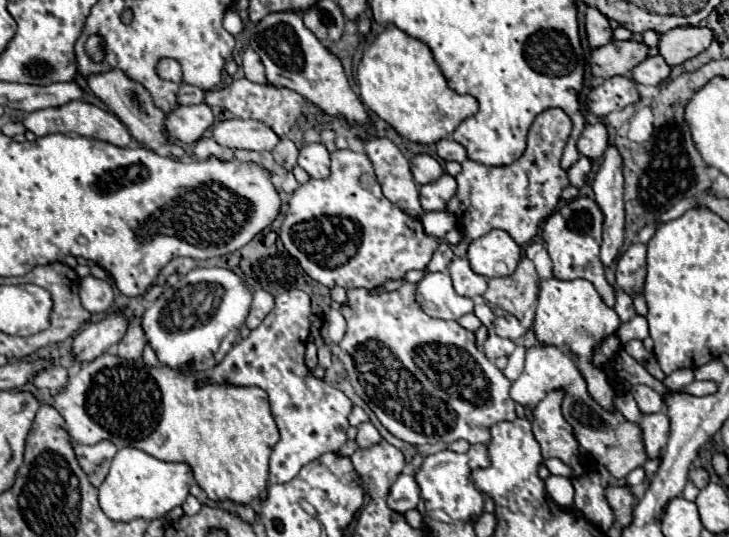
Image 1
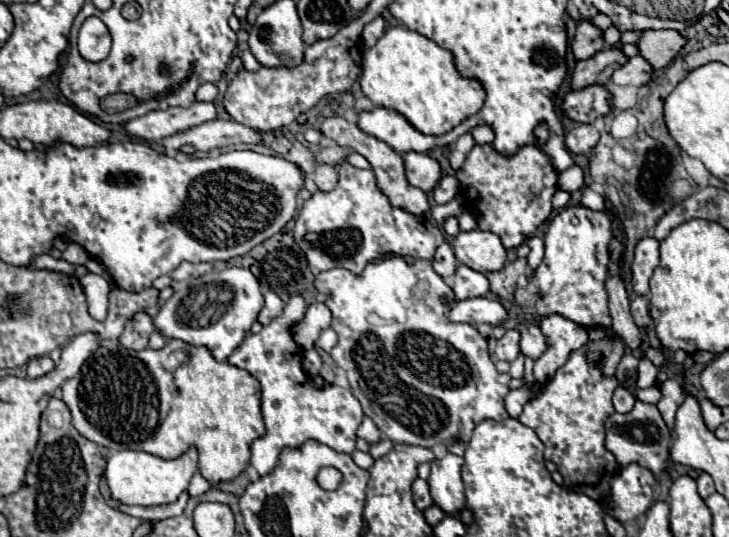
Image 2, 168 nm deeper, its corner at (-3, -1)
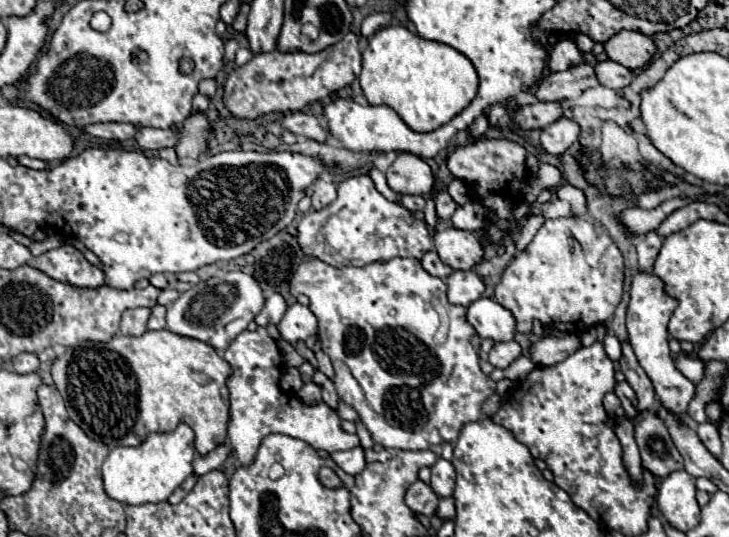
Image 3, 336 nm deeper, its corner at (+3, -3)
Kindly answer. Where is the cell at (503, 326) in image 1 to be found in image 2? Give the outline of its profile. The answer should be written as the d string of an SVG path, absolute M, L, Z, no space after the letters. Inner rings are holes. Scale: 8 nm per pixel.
M524 323L524 325L518 325L518 329L522 333L522 339L520 339L522 353L526 357L538 359L538 355L542 355L542 351L546 351L546 337L542 335L540 327L532 325L532 323Z

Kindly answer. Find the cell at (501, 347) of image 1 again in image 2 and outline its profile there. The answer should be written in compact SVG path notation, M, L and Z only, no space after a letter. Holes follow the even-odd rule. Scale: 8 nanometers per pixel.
M510 329L510 331L506 331L506 335L502 339L498 339L494 355L500 361L514 361L518 357L518 353L520 353L518 343L520 343L520 331L518 329Z

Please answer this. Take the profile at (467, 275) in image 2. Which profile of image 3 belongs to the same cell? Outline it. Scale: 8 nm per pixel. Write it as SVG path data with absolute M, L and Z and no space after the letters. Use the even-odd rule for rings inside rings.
M454 271L448 279L448 301L454 305L470 305L484 293L484 283L474 271Z

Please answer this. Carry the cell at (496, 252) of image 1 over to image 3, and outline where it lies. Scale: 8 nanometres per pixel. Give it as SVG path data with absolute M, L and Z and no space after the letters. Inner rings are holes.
M446 227L434 235L436 253L452 269L472 269L484 259L484 247L472 231Z

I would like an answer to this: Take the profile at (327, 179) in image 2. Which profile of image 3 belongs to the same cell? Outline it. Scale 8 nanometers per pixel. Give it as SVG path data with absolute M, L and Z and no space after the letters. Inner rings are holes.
M318 177L314 181L314 195L312 195L312 207L322 209L324 205L332 203L336 199L336 185Z

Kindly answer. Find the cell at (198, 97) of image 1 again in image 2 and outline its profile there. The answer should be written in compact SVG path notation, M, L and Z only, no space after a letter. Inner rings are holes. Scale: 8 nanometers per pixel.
M204 83L196 91L196 101L214 101L218 95L218 87L214 83Z

